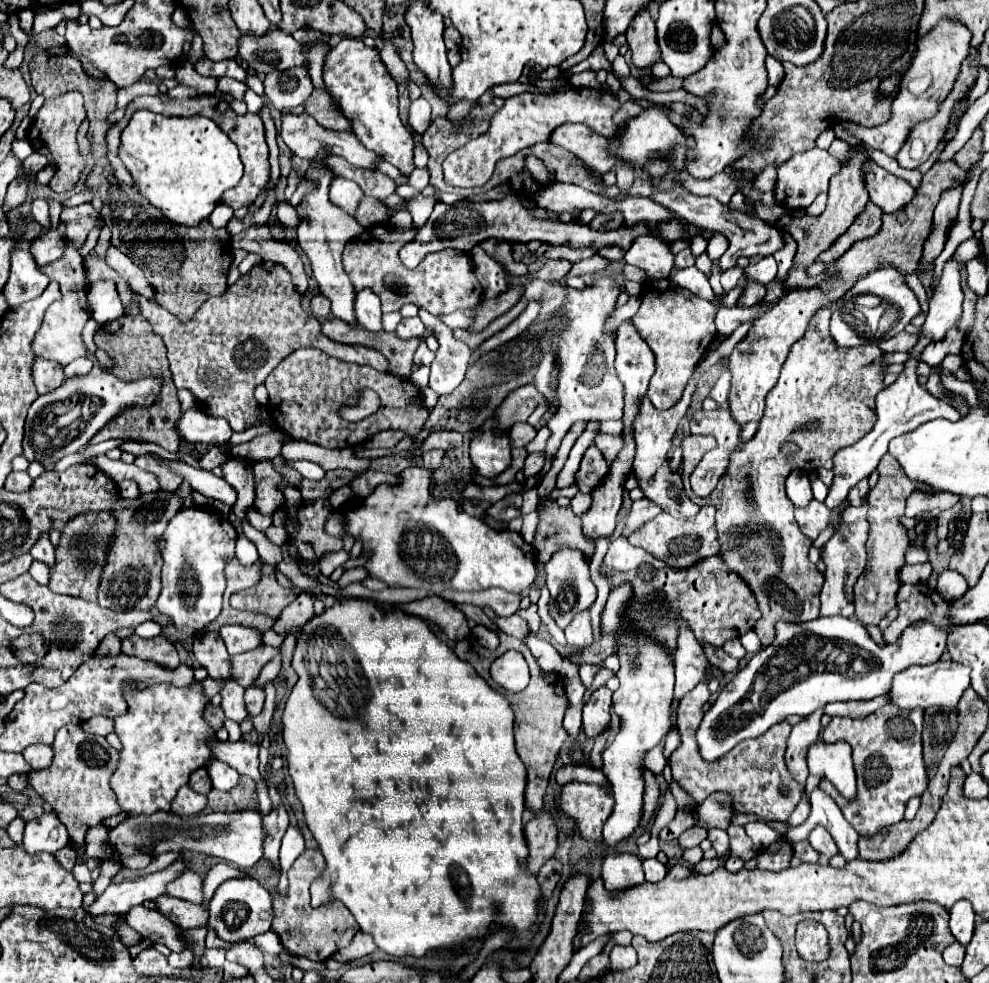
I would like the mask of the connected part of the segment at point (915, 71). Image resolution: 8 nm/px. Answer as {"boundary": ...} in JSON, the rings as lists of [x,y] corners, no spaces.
{"boundary":[[[940,21],[940,25],[936,29],[932,29],[932,33],[928,33],[928,37],[922,37],[918,41],[918,51],[914,55],[914,61],[910,65],[910,69],[906,71],[906,75],[902,77],[900,83],[900,91],[892,101],[890,107],[890,119],[882,125],[876,127],[862,127],[862,125],[851,122],[841,121],[847,130],[859,139],[862,139],[866,145],[870,145],[872,149],[880,149],[890,157],[896,157],[898,151],[902,149],[904,141],[908,139],[910,131],[914,129],[914,125],[918,125],[924,119],[932,119],[942,101],[950,95],[956,77],[960,75],[960,67],[962,61],[968,57],[970,51],[970,31],[956,23],[956,21]]]}

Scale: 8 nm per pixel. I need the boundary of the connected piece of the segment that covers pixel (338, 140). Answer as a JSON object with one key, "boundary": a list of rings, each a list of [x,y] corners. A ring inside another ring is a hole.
{"boundary":[[[284,113],[282,115],[282,129],[280,129],[280,135],[284,139],[284,143],[288,145],[288,149],[292,149],[292,153],[296,157],[302,157],[302,159],[308,159],[312,161],[314,157],[320,155],[320,151],[330,151],[330,155],[340,155],[344,157],[350,165],[354,167],[372,167],[378,157],[372,153],[372,151],[366,151],[364,145],[360,145],[360,141],[356,141],[356,135],[354,133],[344,133],[344,131],[332,131],[332,129],[326,129],[322,125],[316,123],[314,117],[310,115],[294,115],[294,113]]]}

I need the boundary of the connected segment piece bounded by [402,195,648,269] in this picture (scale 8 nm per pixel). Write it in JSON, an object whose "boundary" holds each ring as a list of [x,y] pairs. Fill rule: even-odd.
{"boundary":[[[508,195],[502,201],[488,201],[488,203],[454,203],[454,205],[446,205],[446,203],[436,203],[432,217],[430,217],[430,239],[418,239],[414,243],[410,243],[410,251],[408,257],[402,257],[402,263],[408,269],[414,269],[422,257],[426,253],[432,251],[440,251],[440,249],[460,249],[460,251],[470,251],[476,243],[488,239],[488,237],[496,237],[496,239],[506,239],[506,241],[514,241],[514,243],[530,243],[534,239],[552,243],[552,245],[566,245],[566,247],[624,247],[628,249],[628,245],[632,243],[632,237],[636,237],[636,233],[648,233],[646,229],[640,229],[636,225],[636,229],[628,229],[626,225],[616,229],[616,231],[592,231],[588,225],[578,225],[578,223],[562,223],[562,221],[548,221],[548,219],[536,219],[532,217],[522,203],[514,197]]]}

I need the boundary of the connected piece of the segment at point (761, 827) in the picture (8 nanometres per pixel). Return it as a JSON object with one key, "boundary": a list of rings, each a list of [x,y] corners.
{"boundary":[[[746,823],[744,829],[746,829],[748,837],[752,839],[752,843],[754,843],[758,849],[764,849],[764,845],[770,845],[770,843],[778,837],[778,833],[772,831],[772,829],[770,829],[768,825],[764,825],[764,823]]]}

